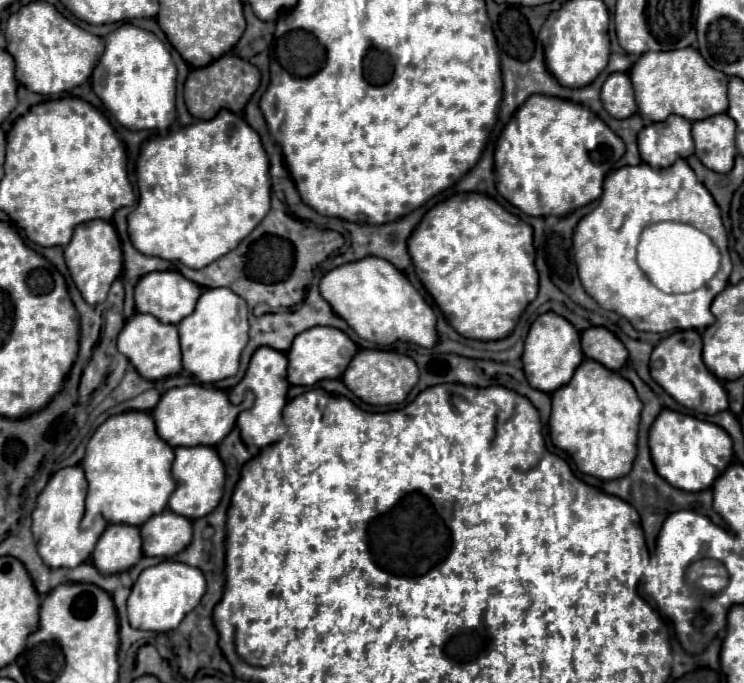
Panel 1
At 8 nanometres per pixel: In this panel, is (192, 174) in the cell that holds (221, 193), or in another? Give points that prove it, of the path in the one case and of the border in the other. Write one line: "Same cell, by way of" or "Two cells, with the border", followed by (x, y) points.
Same cell, by way of (213, 177)

